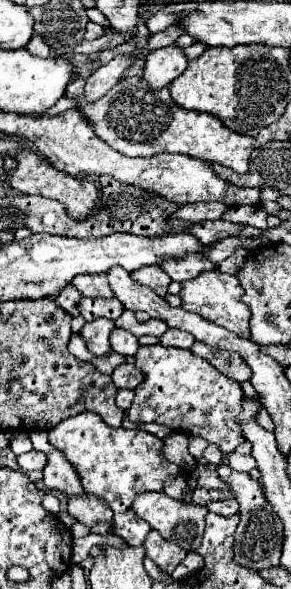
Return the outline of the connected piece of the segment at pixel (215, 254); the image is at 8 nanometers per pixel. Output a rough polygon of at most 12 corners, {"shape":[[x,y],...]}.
{"shape":[[226,238],[206,248],[204,258],[218,266],[236,246],[252,250],[266,240],[262,238]]}

